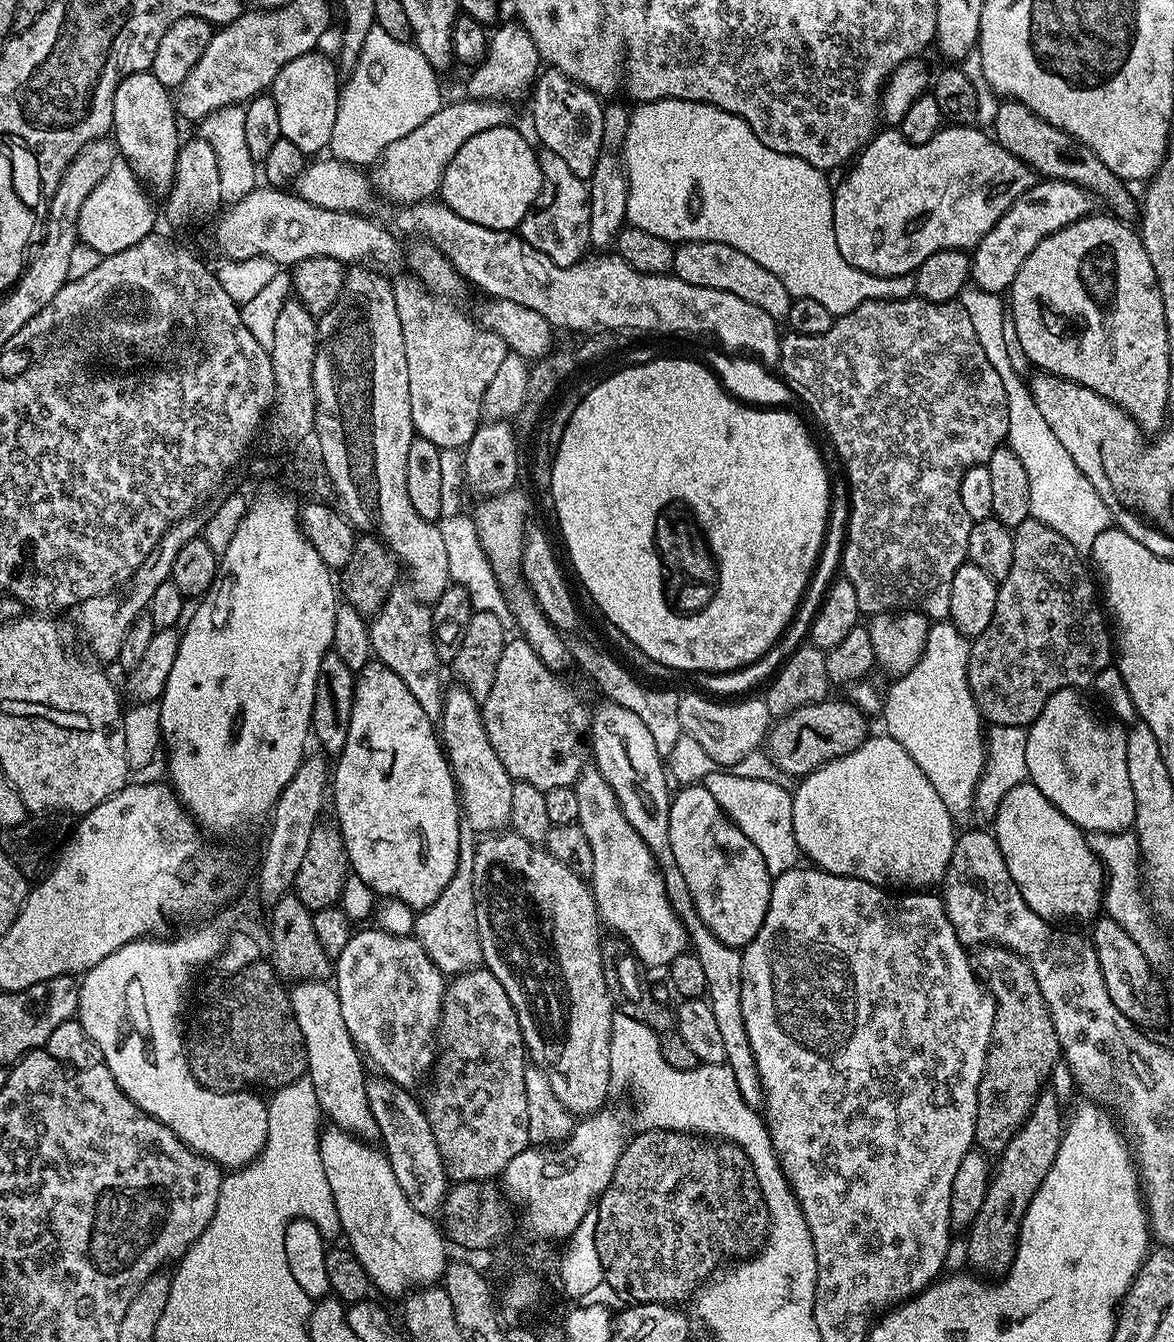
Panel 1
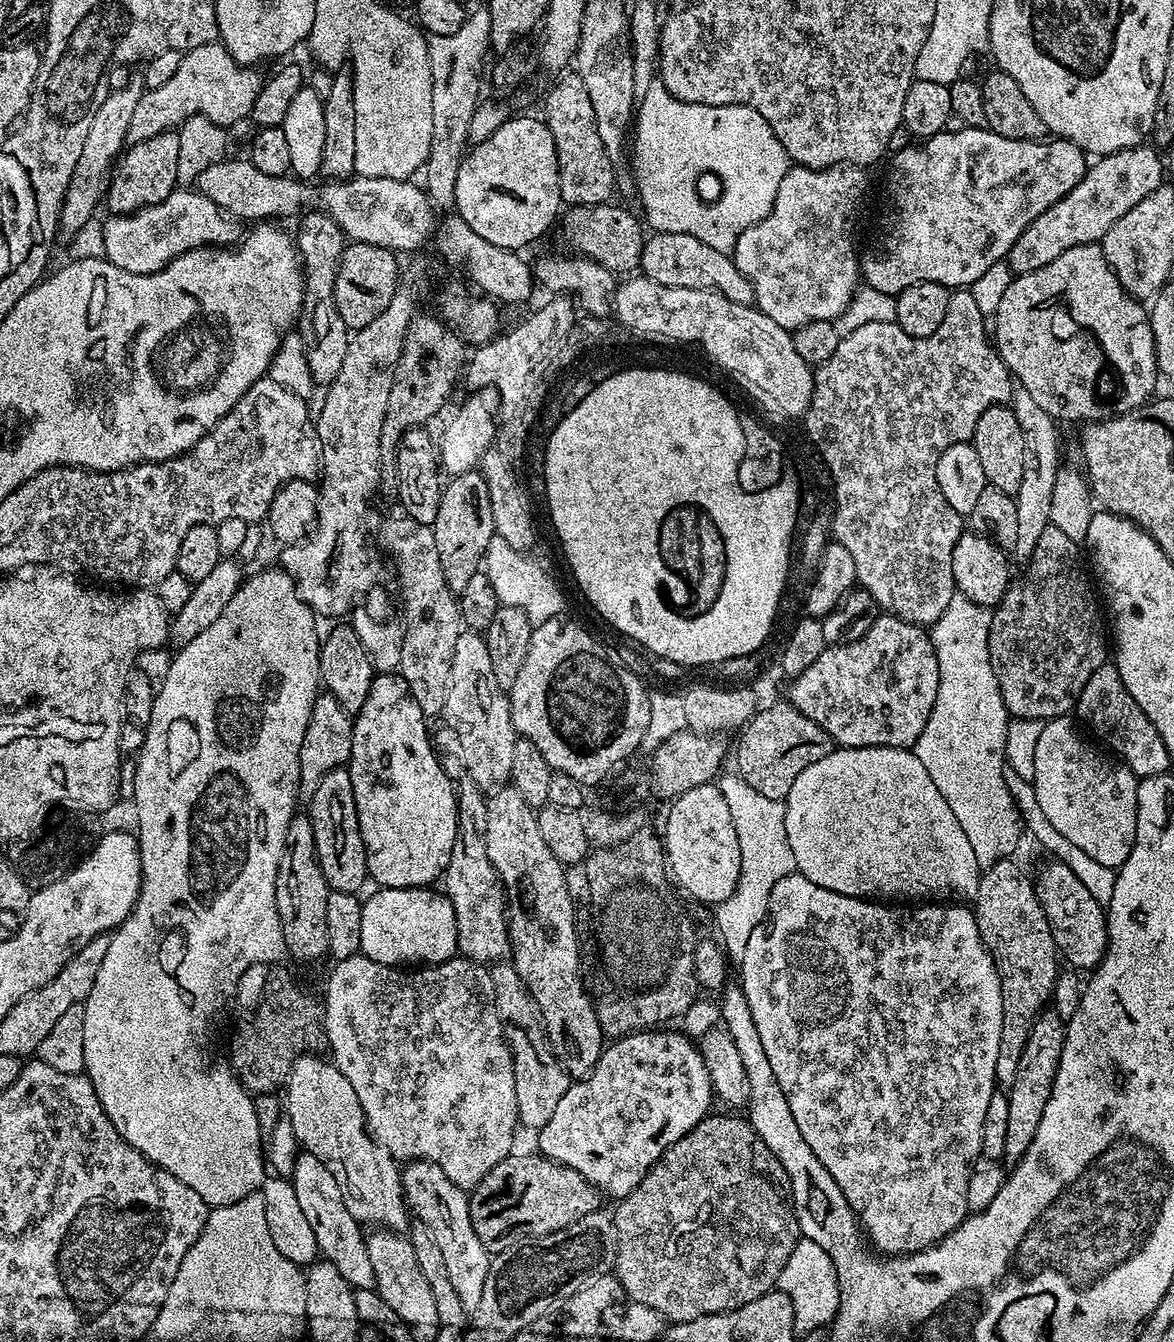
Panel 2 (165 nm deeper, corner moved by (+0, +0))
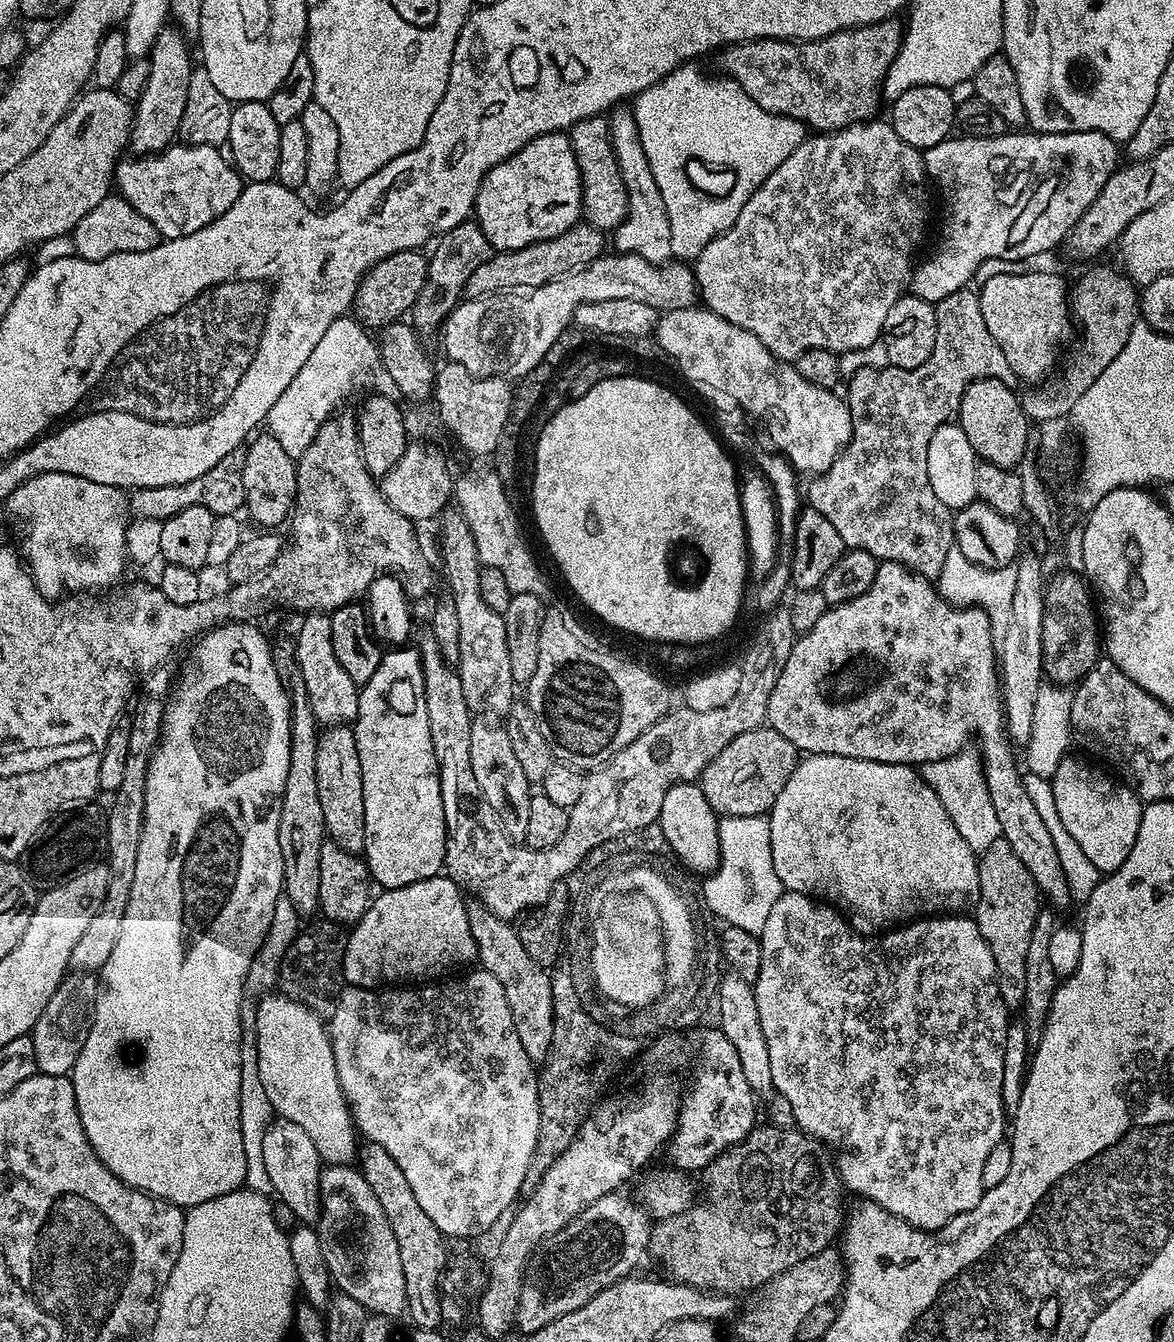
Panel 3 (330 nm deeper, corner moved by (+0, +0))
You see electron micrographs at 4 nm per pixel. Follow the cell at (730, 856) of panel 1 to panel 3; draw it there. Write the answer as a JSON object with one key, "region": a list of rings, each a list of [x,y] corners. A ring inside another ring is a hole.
{"region":[[[689,782],[686,784],[675,784],[668,791],[666,798],[662,798],[662,810],[658,823],[662,826],[662,834],[666,834],[666,842],[670,842],[672,855],[679,860],[689,872],[693,874],[711,874],[720,866],[720,847],[718,846],[718,826],[720,821],[718,814],[706,802],[704,791],[699,783]]]}

